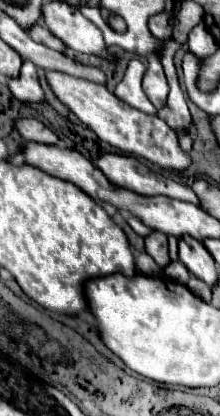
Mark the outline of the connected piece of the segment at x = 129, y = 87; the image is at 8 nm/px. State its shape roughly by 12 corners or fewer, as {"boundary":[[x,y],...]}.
{"boundary":[[133,59],[115,95],[145,113],[157,113],[141,89],[145,65]]}

